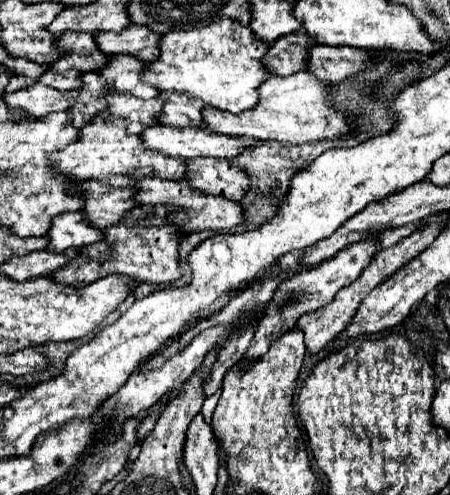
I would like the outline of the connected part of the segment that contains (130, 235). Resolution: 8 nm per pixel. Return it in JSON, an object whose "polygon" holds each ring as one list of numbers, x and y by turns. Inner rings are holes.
{"polygon":[[134,207,130,209,120,223,110,225,104,229,104,239,92,247,82,247,80,255,88,255,88,259,72,259,68,267,48,275,56,279,56,283,66,283,70,287,82,287,92,283,100,277,108,275,124,275,136,283,168,283,180,277,178,269,178,237,180,231,172,225,164,223,164,217,170,209,168,207],[128,217,128,219,126,219],[146,223,158,223,146,225]]}

